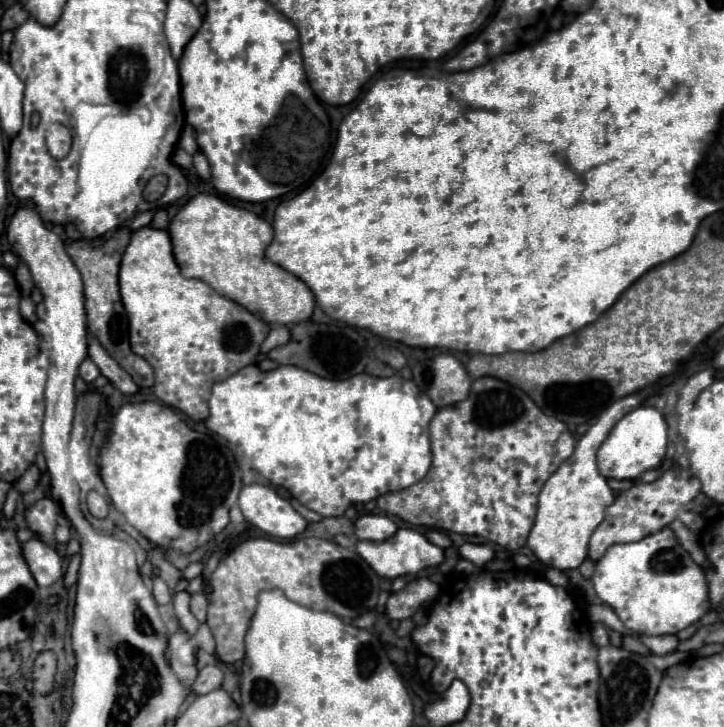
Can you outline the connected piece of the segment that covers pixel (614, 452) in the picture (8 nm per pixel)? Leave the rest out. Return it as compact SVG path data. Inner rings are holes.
M641 404L639 408L625 414L609 432L607 440L601 444L597 452L597 466L605 478L625 480L639 478L643 472L657 468L667 452L667 422L665 416L653 408Z

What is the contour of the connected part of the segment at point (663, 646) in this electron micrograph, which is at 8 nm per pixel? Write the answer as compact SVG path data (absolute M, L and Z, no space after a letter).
M633 634L637 640L641 640L653 654L659 654L659 656L665 656L669 652L675 652L677 646L679 646L679 638L669 634L669 636L639 636L639 634Z

